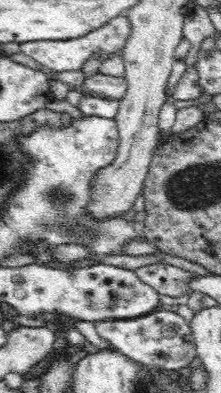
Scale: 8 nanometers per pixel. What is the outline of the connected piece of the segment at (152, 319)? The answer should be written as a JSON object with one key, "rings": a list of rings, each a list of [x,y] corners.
{"rings":[[[162,309],[130,320],[96,321],[95,327],[98,334],[111,346],[147,367],[176,373],[196,368],[192,365],[197,354],[191,338],[190,322],[174,311]]]}

